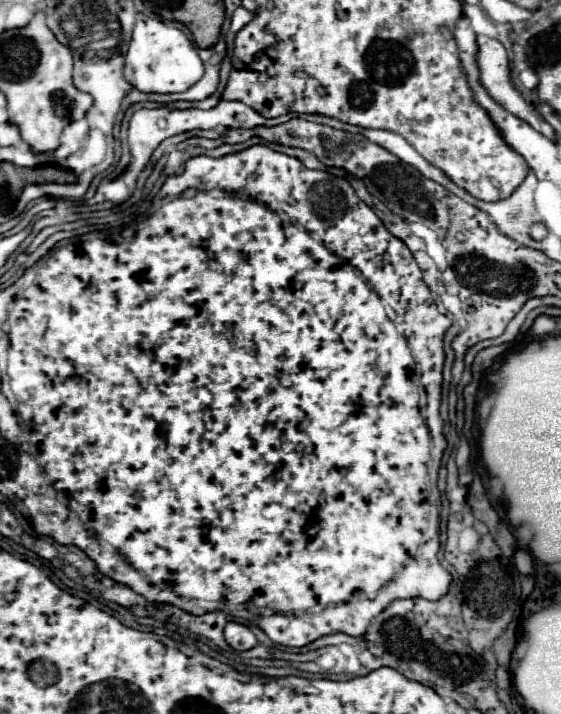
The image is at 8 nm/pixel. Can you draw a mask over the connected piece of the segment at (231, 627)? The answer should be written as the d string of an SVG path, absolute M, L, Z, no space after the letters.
M229 622L225 626L225 640L235 650L249 650L249 648L257 646L257 638L249 630L249 626L237 624L237 622Z

